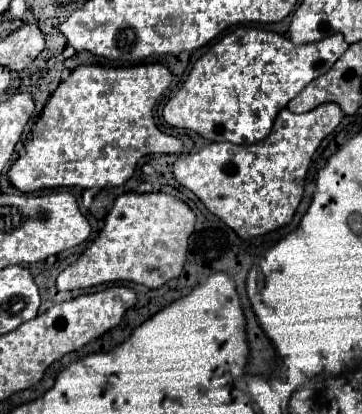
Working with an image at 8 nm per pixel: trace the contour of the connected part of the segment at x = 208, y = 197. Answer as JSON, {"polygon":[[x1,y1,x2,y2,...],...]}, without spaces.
{"polygon":[[325,103,301,115,283,109,263,141,255,145,211,143,193,155,177,159,173,165,175,179,193,191,201,203,223,219,241,239,265,235,291,223,293,213,303,199,311,157,341,119,343,111,337,103]]}

